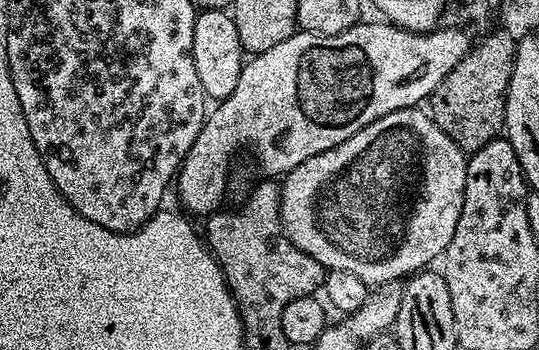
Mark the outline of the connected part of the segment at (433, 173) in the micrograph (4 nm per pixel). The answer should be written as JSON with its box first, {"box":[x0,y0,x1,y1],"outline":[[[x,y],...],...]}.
{"box":[280,108,467,287],"outline":[[[410,108],[407,110],[396,110],[371,124],[367,124],[355,136],[343,140],[335,148],[327,152],[319,152],[319,156],[311,156],[303,160],[294,170],[284,175],[280,183],[281,188],[281,228],[285,235],[307,256],[319,260],[319,264],[325,267],[326,271],[342,270],[343,272],[355,272],[359,280],[363,280],[370,287],[383,284],[385,281],[404,279],[412,276],[433,264],[433,261],[440,259],[446,248],[451,244],[451,236],[455,236],[455,224],[459,224],[459,212],[463,212],[463,196],[465,195],[465,181],[467,180],[466,151],[460,150],[447,136],[447,132],[439,128],[433,119],[424,109]]]}

